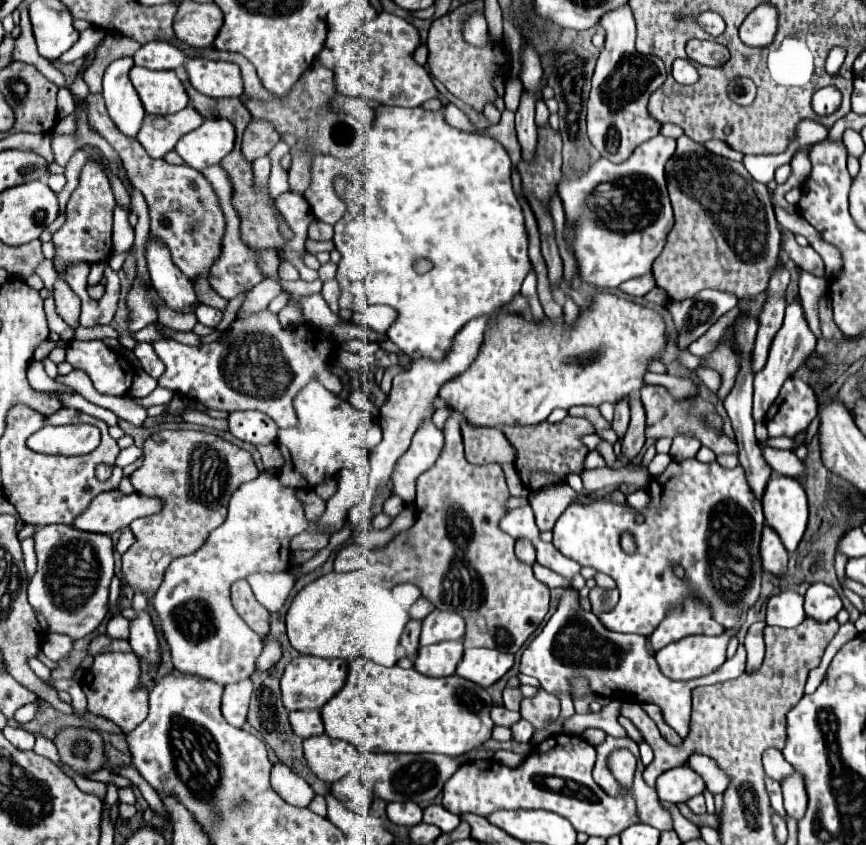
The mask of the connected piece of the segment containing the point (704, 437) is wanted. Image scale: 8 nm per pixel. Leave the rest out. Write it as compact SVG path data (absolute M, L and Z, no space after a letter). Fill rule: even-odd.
M644 386L642 390L642 404L646 410L646 438L662 438L670 436L674 438L676 434L692 434L696 436L704 446L708 446L716 456L720 454L738 454L738 444L736 440L728 438L726 434L718 434L720 430L714 430L708 426L706 416L714 414L714 406L700 396L692 396L686 400L676 400L664 386Z

